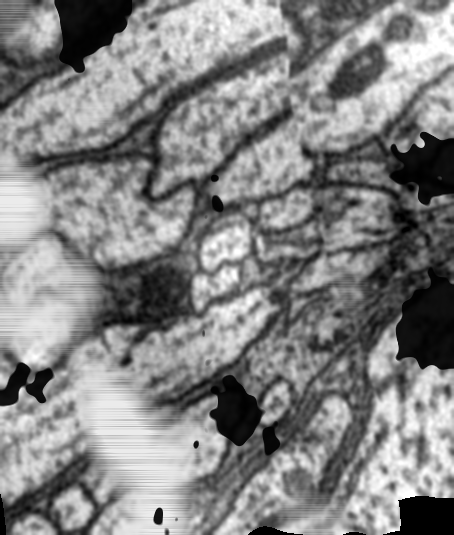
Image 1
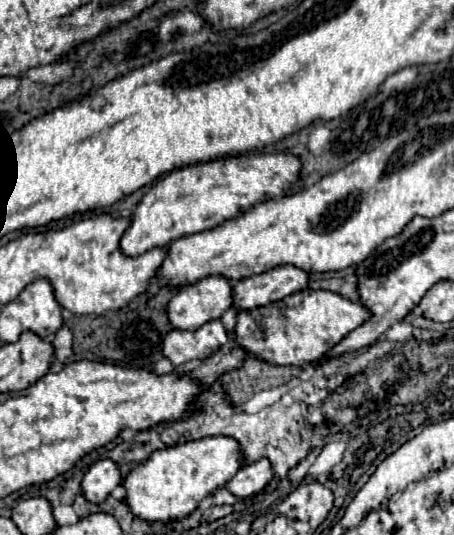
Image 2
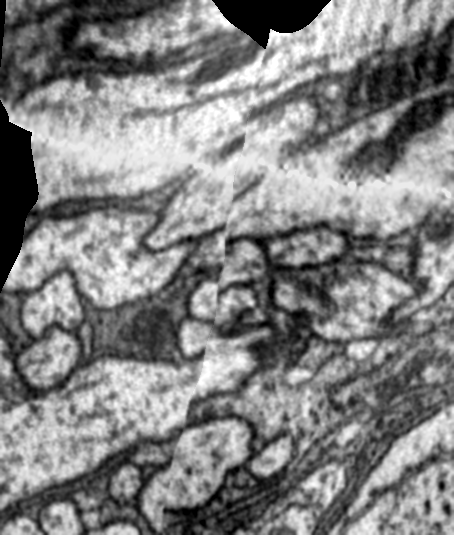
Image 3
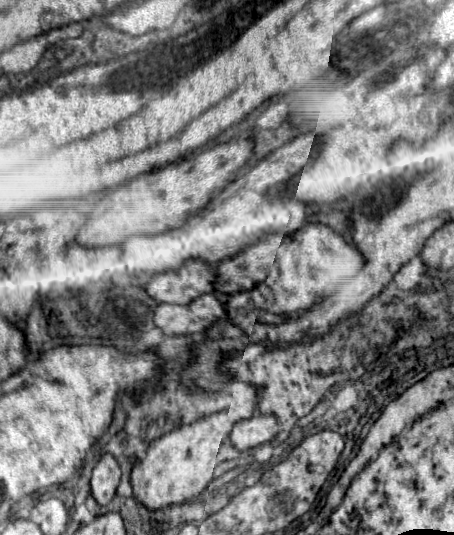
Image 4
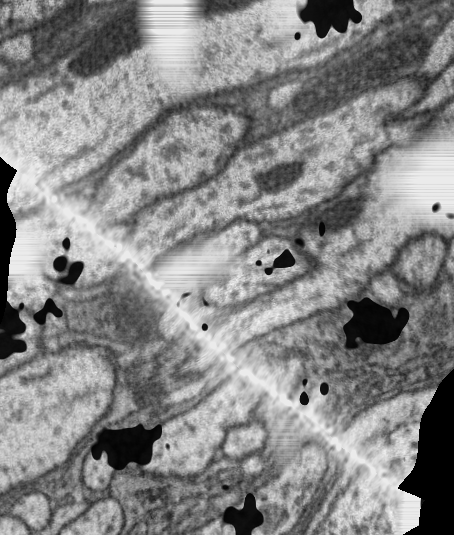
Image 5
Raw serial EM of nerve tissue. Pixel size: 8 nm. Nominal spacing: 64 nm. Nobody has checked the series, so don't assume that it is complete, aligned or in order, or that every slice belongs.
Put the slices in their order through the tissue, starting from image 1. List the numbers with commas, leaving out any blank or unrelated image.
1, 3, 2, 4, 5

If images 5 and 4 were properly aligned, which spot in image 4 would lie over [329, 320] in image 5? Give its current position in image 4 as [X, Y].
[360, 329]

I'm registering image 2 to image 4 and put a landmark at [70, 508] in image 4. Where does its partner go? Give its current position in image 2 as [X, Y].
[52, 508]

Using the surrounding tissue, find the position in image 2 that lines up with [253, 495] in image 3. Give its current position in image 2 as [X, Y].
[233, 510]

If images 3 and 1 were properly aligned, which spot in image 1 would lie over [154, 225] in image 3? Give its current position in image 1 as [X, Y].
[142, 176]

